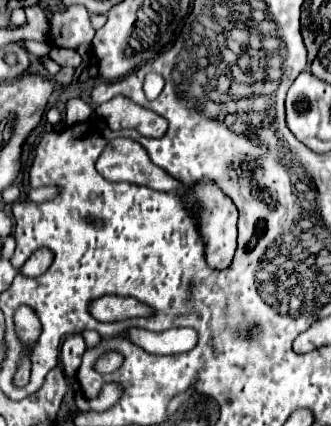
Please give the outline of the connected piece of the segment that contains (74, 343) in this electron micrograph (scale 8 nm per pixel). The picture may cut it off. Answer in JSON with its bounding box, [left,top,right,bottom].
[60,335,86,377]

